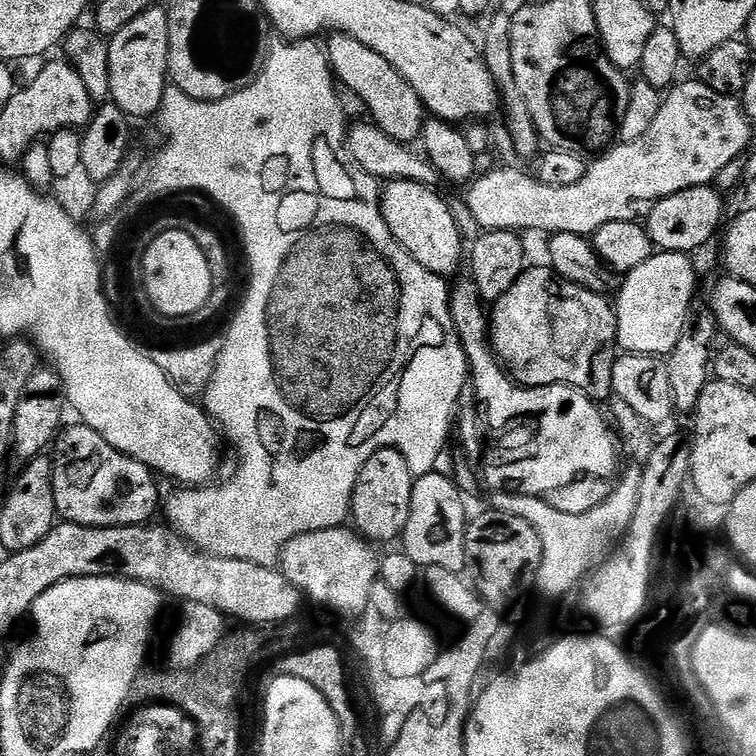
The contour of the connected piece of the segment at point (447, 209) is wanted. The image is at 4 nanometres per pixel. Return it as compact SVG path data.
M389 180L380 194L380 209L390 226L390 234L426 270L445 278L460 268L460 259L466 256L466 240L460 237L460 224L452 208L436 193L435 187L413 180Z

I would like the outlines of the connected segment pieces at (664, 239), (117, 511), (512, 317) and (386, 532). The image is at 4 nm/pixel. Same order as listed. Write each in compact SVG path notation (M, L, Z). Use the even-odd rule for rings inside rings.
M703 184L697 188L687 188L670 198L662 198L652 205L646 217L648 237L662 252L682 252L696 254L703 244L712 240L712 235L720 226L724 214L725 197L715 187Z
M69 423L54 441L56 456L53 455L51 461L57 513L65 521L86 527L147 525L156 507L162 504L152 469L114 450L102 434L90 430L84 423L75 423Z
M532 268L520 273L516 283L510 286L495 301L490 308L490 343L497 360L500 361L505 372L525 388L548 388L552 384L568 384L571 388L578 388L585 396L592 397L593 401L604 402L613 395L612 391L612 367L618 359L618 345L616 342L616 310L611 303L604 301L605 297L598 292L590 292L587 288L579 288L576 284L570 284L567 280L559 279L555 272L544 268Z
M383 448L366 460L359 471L358 482L352 491L352 511L350 518L353 529L371 543L388 542L399 539L409 521L410 502L415 477L406 465L406 460L396 448Z

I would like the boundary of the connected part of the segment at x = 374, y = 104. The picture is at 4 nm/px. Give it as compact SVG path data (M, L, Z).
M338 32L329 35L327 40L328 62L335 79L362 98L365 113L370 117L371 123L377 124L399 144L411 145L419 141L426 119L426 109L414 86L410 86L410 82L406 82L406 78L402 78L402 74L398 74L398 70L394 70L394 66L390 66L386 58L382 58L382 54L374 54L370 46L362 46L358 38L350 38Z

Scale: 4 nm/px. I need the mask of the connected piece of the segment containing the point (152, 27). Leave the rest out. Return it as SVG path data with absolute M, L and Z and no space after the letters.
M157 6L138 14L130 26L122 26L108 40L110 54L110 100L133 121L155 117L162 106L164 91L170 86L168 75L168 14Z

